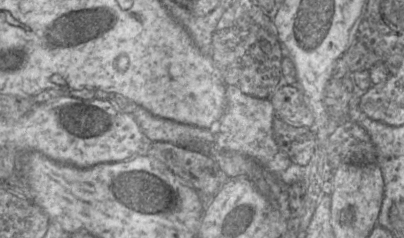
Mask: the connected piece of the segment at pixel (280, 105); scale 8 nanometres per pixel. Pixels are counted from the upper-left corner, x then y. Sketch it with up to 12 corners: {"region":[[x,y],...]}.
{"region":[[282,84],[269,100],[275,116],[312,127],[313,115],[297,86]]}

